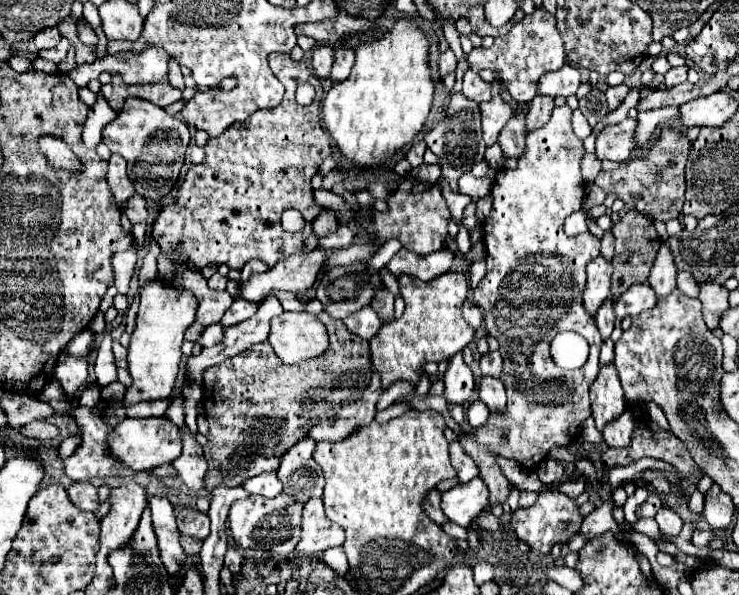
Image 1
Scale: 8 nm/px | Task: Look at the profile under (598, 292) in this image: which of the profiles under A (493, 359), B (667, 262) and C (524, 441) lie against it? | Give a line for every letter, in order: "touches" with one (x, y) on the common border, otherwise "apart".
A: apart
B: apart
C: touches (585, 287)

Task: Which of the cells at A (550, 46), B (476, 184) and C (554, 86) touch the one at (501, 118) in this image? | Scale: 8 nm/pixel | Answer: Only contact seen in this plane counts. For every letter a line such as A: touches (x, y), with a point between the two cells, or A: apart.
A: touches (502, 79)
B: apart
C: apart

